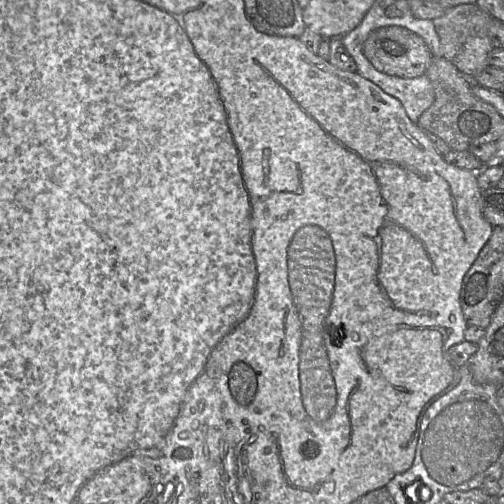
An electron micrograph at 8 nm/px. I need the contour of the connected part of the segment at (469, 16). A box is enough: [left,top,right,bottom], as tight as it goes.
[432,3,493,76]

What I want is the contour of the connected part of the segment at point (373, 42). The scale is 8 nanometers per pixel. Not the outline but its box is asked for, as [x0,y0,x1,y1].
[363,26,433,78]

